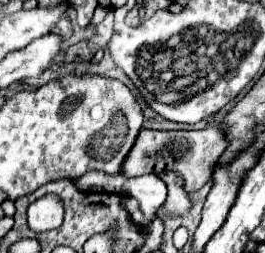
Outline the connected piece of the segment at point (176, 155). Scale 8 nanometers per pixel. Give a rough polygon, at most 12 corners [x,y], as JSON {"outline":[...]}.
{"outline":[[142,129],[122,175],[176,171],[200,189],[228,141],[202,131]]}

